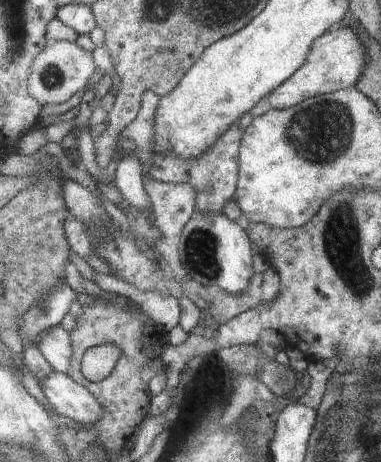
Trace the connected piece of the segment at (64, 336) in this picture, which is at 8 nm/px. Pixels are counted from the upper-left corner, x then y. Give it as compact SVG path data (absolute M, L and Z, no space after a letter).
M61 325L46 330L39 340L40 350L56 371L69 373L74 356L74 345L70 331Z

